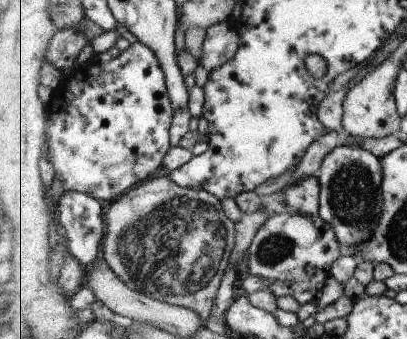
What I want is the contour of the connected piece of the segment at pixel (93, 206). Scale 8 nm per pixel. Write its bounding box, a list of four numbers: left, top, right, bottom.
[57,188,106,268]

